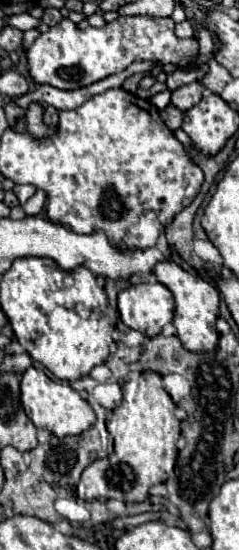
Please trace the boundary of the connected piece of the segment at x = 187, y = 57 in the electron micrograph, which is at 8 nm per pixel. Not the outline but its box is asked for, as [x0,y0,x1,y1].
[27,16,199,90]

